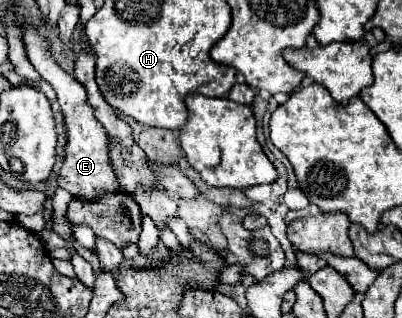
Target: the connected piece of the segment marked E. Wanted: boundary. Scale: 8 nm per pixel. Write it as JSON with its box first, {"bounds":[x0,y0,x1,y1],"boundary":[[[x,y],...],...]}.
{"bounds":[23,26,127,200],"boundary":[[[35,26],[23,28],[23,44],[29,62],[41,74],[41,78],[47,80],[57,92],[57,100],[65,118],[67,142],[65,142],[65,158],[57,176],[57,184],[67,192],[71,192],[75,198],[83,198],[83,200],[97,200],[107,192],[127,192],[117,182],[117,176],[109,162],[109,148],[107,148],[109,136],[105,134],[105,128],[99,124],[99,120],[93,116],[93,108],[87,102],[85,88],[73,76],[61,70],[61,66],[57,66],[55,58],[49,52],[49,40],[43,38]]]}

